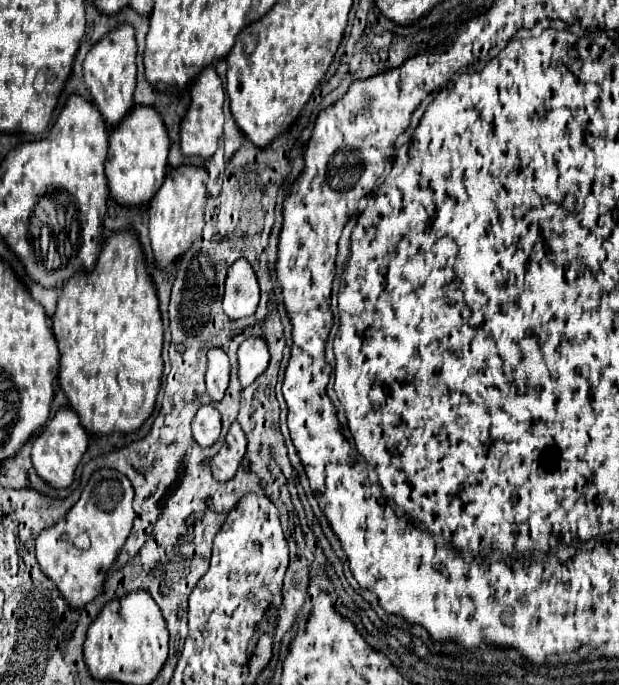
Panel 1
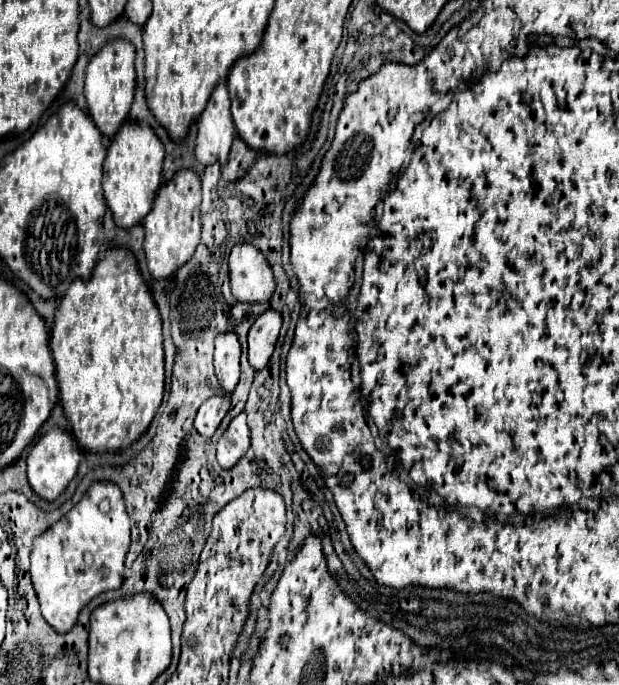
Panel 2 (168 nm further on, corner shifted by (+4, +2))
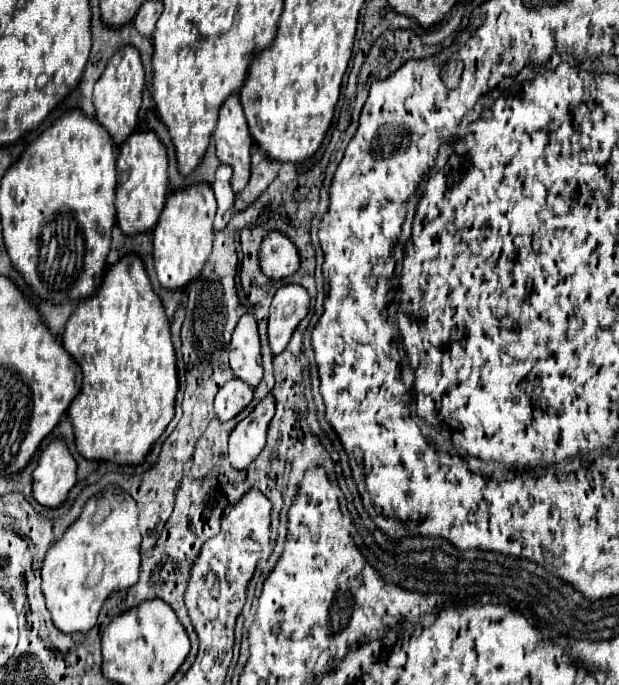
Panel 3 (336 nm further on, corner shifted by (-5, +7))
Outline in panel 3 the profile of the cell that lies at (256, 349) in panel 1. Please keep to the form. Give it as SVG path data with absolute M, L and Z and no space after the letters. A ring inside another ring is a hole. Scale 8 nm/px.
M283 286L277 290L269 320L267 320L267 338L273 354L281 354L295 330L295 326L307 316L309 294L301 286Z

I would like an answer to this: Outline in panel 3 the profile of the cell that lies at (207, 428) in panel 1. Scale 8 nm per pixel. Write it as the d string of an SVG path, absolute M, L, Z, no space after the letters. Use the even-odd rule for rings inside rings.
M233 378L215 396L215 416L227 422L235 418L251 402L251 398L253 398L253 386L249 386L239 378Z

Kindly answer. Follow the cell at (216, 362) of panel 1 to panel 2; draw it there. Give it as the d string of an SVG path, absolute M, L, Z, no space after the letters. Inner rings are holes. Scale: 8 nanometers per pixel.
M224 331L216 337L214 351L214 369L220 387L226 393L232 393L240 379L240 341L234 331Z

